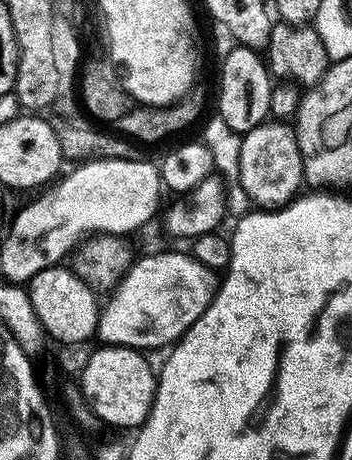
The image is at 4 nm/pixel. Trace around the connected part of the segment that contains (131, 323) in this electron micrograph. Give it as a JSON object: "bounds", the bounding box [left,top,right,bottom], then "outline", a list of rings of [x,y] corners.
{"bounds":[97,251,217,352],"outline":[[[159,251],[156,255],[136,258],[122,279],[110,292],[111,300],[102,304],[99,313],[97,339],[100,344],[113,347],[133,347],[136,351],[146,352],[147,347],[170,348],[182,339],[183,334],[205,313],[211,303],[213,288],[217,283],[216,272],[208,271],[189,253],[179,251]]]}

